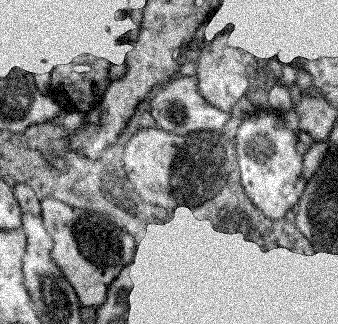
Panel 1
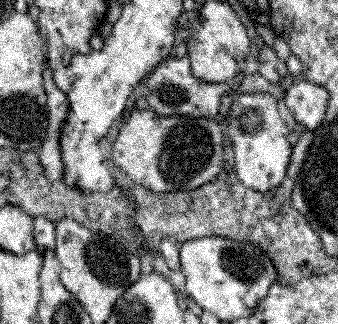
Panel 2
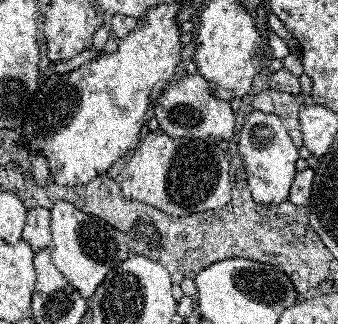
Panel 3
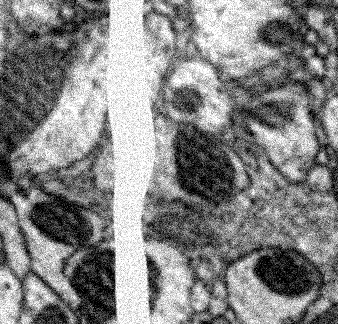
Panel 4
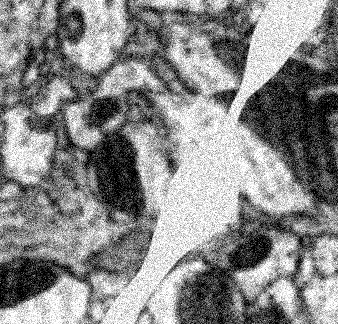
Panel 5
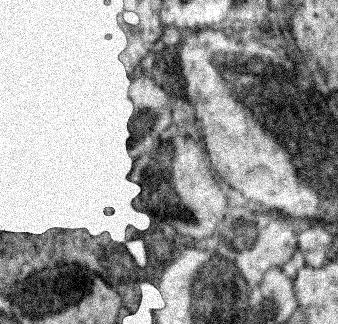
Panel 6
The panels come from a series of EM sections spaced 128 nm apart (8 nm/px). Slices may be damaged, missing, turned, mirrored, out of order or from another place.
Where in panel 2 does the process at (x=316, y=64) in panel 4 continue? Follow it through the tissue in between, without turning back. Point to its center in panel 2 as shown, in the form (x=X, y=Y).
(x=271, y=67)

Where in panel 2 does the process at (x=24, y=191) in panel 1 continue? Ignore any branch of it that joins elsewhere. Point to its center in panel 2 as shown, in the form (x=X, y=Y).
(x=44, y=231)

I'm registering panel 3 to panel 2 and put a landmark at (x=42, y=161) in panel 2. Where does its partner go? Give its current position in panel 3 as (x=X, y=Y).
(x=33, y=141)

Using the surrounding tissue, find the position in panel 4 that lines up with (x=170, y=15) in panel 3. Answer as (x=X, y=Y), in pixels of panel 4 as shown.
(x=171, y=0)

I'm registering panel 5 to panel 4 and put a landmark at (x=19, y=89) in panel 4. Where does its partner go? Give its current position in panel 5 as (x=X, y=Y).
(x=292, y=114)

